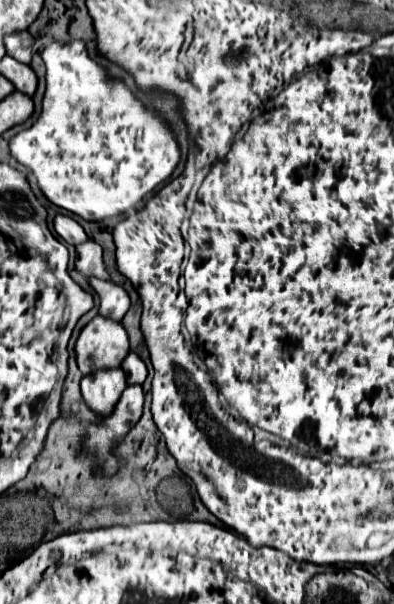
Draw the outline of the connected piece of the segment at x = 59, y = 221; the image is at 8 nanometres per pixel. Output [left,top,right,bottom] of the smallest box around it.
[54,215,88,245]

